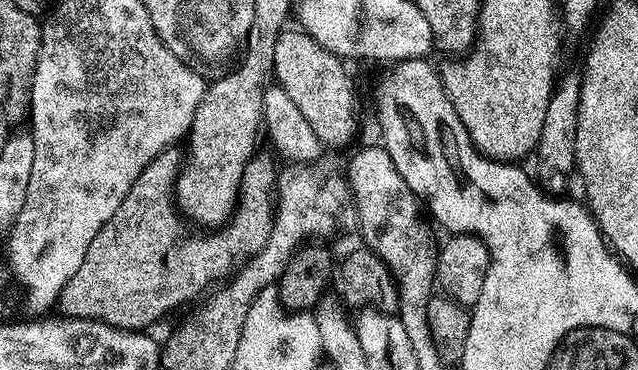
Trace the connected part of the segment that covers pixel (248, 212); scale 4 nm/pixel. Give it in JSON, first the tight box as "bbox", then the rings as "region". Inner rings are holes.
{"bbox":[58,147,278,330],"region":[[[173,147],[158,155],[158,159],[154,159],[150,167],[146,167],[146,171],[138,175],[138,179],[134,179],[134,187],[126,191],[126,199],[122,199],[118,211],[114,211],[114,215],[106,219],[106,227],[102,227],[102,231],[94,235],[94,243],[90,243],[90,251],[86,251],[86,259],[82,259],[82,267],[78,267],[74,275],[70,275],[66,287],[60,293],[58,309],[64,312],[61,314],[65,318],[82,317],[85,321],[100,321],[104,325],[112,325],[115,329],[147,330],[147,325],[154,324],[171,309],[176,309],[187,301],[195,302],[209,286],[219,282],[237,262],[246,261],[258,251],[262,251],[262,247],[266,247],[266,239],[270,237],[272,230],[278,165],[263,155],[253,157],[248,162],[240,184],[236,211],[227,224],[219,231],[211,232],[214,234],[210,237],[176,242],[180,237],[181,221],[173,203],[176,178],[180,176],[182,168],[182,153],[178,150],[179,148]]]}

